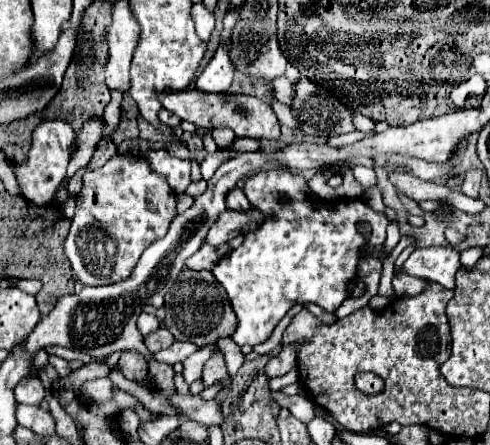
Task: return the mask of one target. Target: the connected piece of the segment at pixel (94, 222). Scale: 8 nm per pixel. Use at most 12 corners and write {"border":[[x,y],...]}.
{"border":[[115,155],[83,175],[65,255],[127,279],[175,211],[167,179]]}

